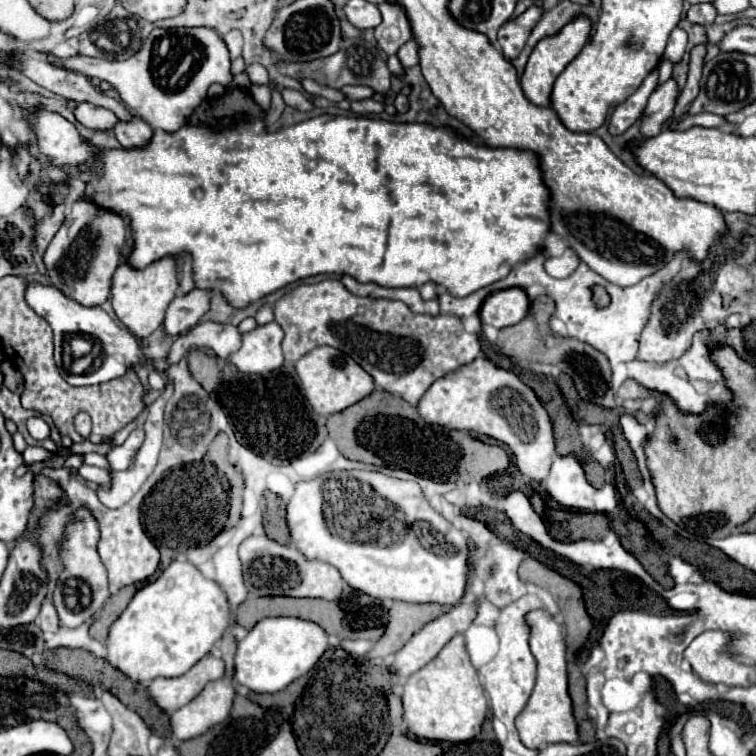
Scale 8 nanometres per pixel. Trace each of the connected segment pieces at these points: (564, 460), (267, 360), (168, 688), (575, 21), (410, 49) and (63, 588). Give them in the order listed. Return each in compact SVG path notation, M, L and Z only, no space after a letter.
M558 456L544 484L546 492L564 508L590 510L596 488L586 480L582 462L574 456Z
M268 322L246 332L238 352L230 354L230 362L246 374L268 374L278 370L284 362L282 358L282 338L284 332L278 322Z
M208 654L178 678L154 678L152 682L142 686L146 686L154 702L164 712L170 714L180 706L192 702L208 682L222 676L224 676L224 660L214 654Z
M578 14L574 16L560 32L556 32L554 36L546 36L542 38L530 58L528 58L528 64L526 64L526 70L520 77L520 84L526 98L532 102L532 104L538 104L538 106L550 106L550 92L552 92L552 84L554 80L564 72L564 68L580 54L580 50L584 48L588 36L590 36L590 30L592 30L592 20L586 16L586 14Z
M414 39L409 40L398 50L398 60L404 68L410 68L410 66L416 66L418 64L418 48L416 48L416 42Z
M88 510L78 512L80 522L70 524L66 528L66 542L64 542L64 572L60 574L56 592L54 592L54 606L60 616L60 624L68 628L78 628L88 620L98 620L104 602L108 600L108 578L106 570L96 554L96 542L98 542L98 526L96 520L90 516Z

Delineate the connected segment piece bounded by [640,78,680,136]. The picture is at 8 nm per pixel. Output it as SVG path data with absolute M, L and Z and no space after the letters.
M674 78L662 82L652 92L652 96L648 98L646 110L644 110L642 126L640 126L644 136L656 136L664 128L664 122L674 112L674 106L676 106L676 100L678 100L678 92L680 90L678 90L678 84L676 84Z

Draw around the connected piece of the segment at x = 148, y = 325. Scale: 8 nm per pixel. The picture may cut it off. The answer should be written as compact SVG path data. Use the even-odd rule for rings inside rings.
M128 234L124 250L122 250L124 262L118 266L118 270L114 274L114 282L112 282L112 306L114 306L116 316L128 326L128 330L134 336L148 338L154 330L158 330L162 326L166 308L172 302L172 298L176 296L180 268L178 268L178 262L174 256L164 256L164 258L152 262L150 266L136 270L128 262L132 250L134 250L134 238L132 238L132 234Z

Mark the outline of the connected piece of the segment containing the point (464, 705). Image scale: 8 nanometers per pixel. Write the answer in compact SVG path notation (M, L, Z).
M464 634L454 636L432 662L410 676L404 686L402 702L404 718L408 722L409 733L414 738L466 742L480 734L486 720L488 700L484 688L480 688L478 672L466 652Z

